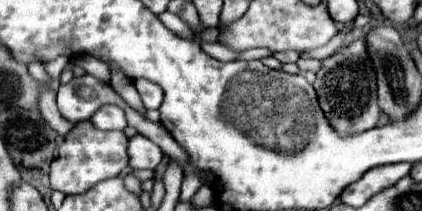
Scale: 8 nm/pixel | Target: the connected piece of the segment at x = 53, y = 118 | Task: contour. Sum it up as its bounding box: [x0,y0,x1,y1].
[40,85,74,137]

